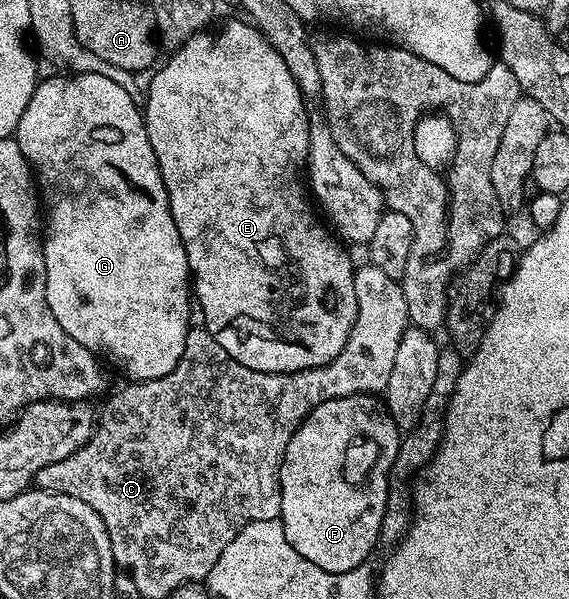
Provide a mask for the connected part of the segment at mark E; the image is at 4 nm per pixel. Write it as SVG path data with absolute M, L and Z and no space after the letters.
M232 18L221 26L205 28L199 34L190 36L181 46L175 47L169 53L172 55L169 56L168 63L153 76L152 83L146 86L142 113L150 148L154 148L154 156L162 172L162 184L166 184L170 216L174 216L174 224L178 224L178 236L186 248L194 302L195 305L196 302L200 305L200 314L204 317L203 329L208 330L210 336L214 336L214 340L226 348L228 355L238 360L238 364L246 364L246 368L254 368L254 372L289 374L330 364L330 360L342 352L358 316L358 296L354 294L352 255L322 221L306 185L306 163L310 148L310 117L308 118L308 110L304 107L306 95L294 80L290 68L286 68L286 60L282 60L279 52L264 39L264 35L251 21L243 21Z

